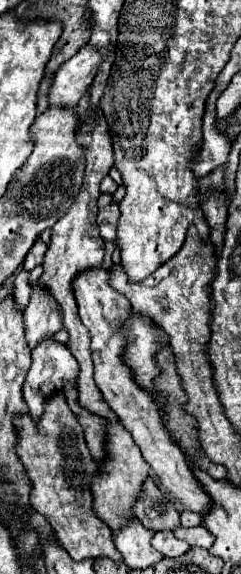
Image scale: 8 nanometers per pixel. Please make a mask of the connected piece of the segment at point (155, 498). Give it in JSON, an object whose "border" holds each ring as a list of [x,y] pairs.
{"border":[[[148,477],[140,489],[140,495],[134,505],[134,513],[140,523],[152,531],[180,527],[180,513],[174,509],[170,497],[162,493],[154,481]]]}

